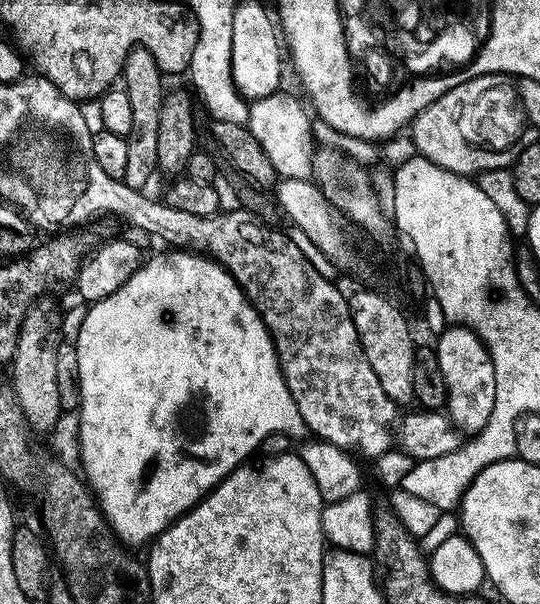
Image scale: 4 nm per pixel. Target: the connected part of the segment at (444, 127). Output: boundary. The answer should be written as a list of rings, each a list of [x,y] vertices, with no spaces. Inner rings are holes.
[[[457,85],[453,89],[449,89],[449,93],[445,93],[445,97],[441,97],[437,101],[433,101],[433,105],[429,105],[429,109],[425,109],[415,118],[415,122],[409,128],[411,139],[415,142],[414,150],[420,155],[424,155],[429,161],[433,161],[437,165],[441,165],[441,169],[449,169],[458,175],[466,175],[468,177],[477,177],[483,171],[489,169],[497,169],[498,167],[510,168],[511,164],[508,159],[499,159],[499,155],[479,155],[479,151],[485,151],[487,147],[475,143],[475,145],[467,145],[465,147],[465,127],[459,123],[461,117],[465,119],[465,113],[471,111],[471,103],[475,103],[475,97],[481,91],[469,91],[469,85]]]

